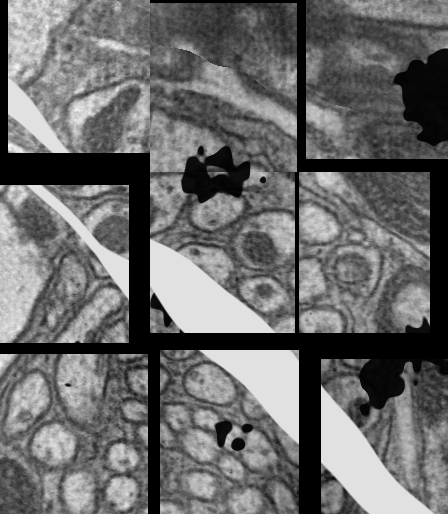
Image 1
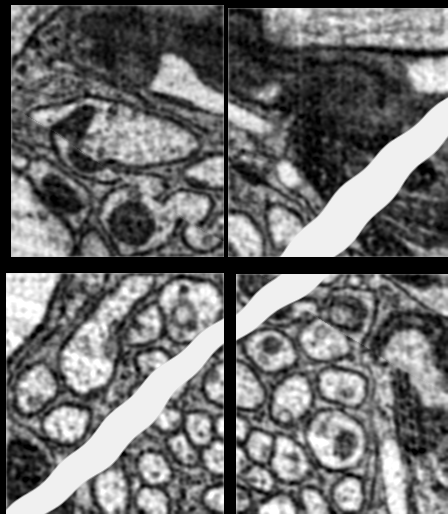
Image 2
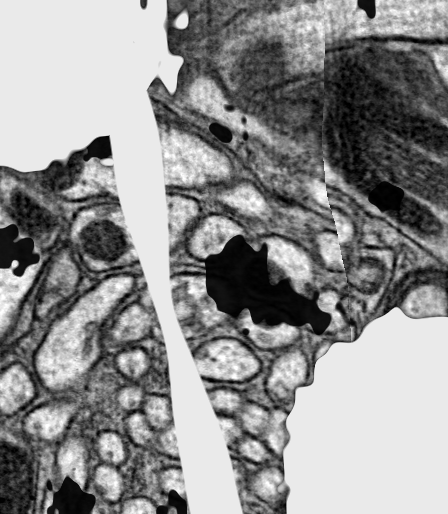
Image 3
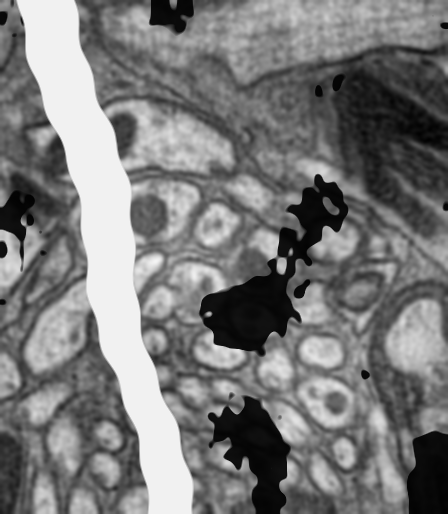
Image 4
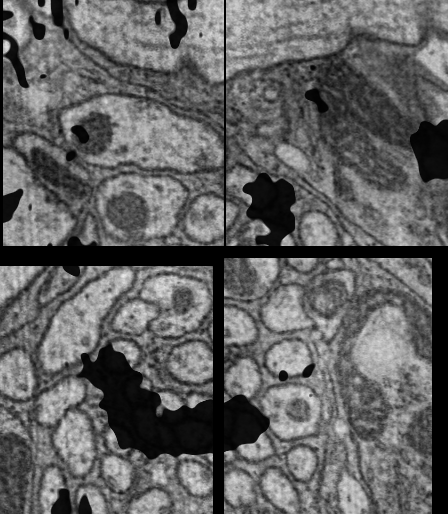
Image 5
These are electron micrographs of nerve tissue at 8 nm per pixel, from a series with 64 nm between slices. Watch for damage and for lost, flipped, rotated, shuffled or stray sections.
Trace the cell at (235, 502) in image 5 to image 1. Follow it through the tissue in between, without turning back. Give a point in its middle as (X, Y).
(245, 502)

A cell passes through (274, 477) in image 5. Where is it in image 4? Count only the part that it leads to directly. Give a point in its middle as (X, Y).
(322, 474)

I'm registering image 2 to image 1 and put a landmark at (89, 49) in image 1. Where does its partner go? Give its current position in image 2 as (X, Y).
(44, 70)

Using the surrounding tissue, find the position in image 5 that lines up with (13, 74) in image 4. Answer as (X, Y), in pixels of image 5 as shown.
(39, 55)

